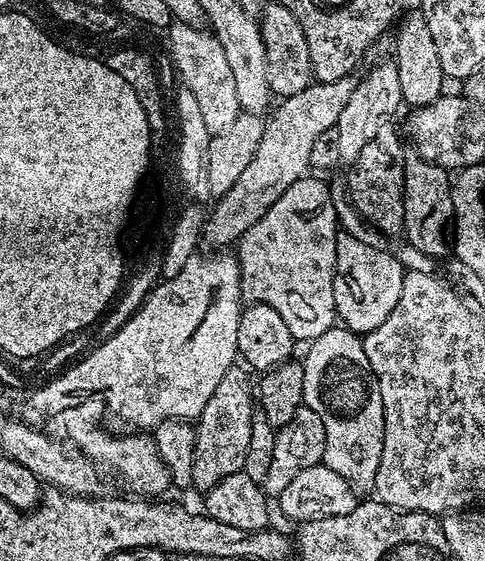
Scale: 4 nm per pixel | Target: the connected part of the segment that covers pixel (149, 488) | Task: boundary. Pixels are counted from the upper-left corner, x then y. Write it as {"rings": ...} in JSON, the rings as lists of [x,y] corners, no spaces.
{"rings":[[[68,406],[65,407],[64,410],[59,411],[55,415],[55,418],[57,426],[64,428],[63,437],[67,441],[79,447],[79,449],[93,461],[102,462],[102,460],[104,460],[106,463],[116,468],[121,480],[130,489],[132,489],[129,491],[148,498],[154,498],[163,495],[160,493],[162,493],[166,488],[169,489],[171,487],[171,478],[169,476],[169,470],[165,466],[165,462],[160,457],[155,439],[151,435],[140,432],[133,433],[134,436],[128,437],[109,436],[106,431],[96,427],[97,416],[97,412],[92,408],[83,410],[83,408],[80,406],[74,406],[72,408],[71,406]]]}

